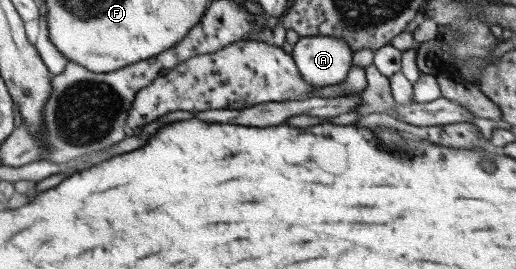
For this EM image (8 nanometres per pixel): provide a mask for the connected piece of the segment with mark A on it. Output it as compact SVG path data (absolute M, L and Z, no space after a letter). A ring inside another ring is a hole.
M313 36L299 38L289 54L291 61L295 62L301 81L314 88L335 85L345 80L351 65L351 51L349 45L333 36Z

